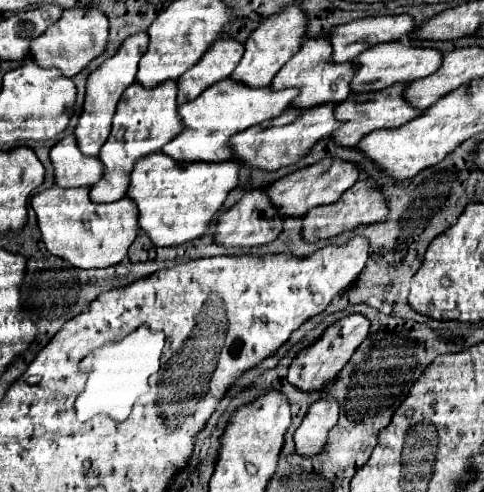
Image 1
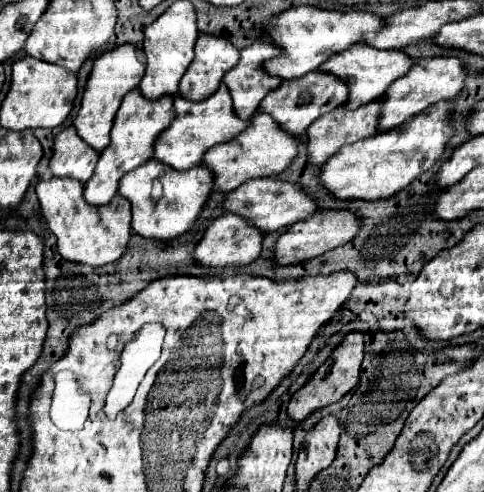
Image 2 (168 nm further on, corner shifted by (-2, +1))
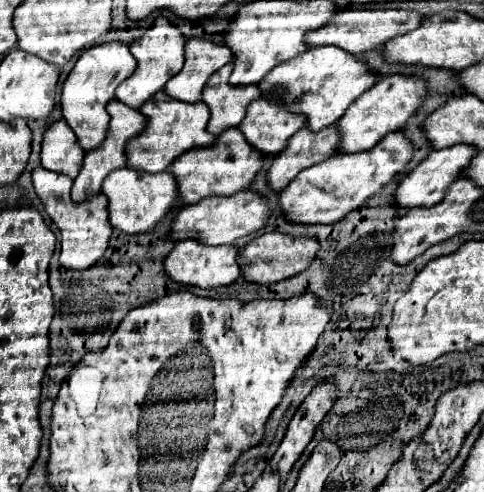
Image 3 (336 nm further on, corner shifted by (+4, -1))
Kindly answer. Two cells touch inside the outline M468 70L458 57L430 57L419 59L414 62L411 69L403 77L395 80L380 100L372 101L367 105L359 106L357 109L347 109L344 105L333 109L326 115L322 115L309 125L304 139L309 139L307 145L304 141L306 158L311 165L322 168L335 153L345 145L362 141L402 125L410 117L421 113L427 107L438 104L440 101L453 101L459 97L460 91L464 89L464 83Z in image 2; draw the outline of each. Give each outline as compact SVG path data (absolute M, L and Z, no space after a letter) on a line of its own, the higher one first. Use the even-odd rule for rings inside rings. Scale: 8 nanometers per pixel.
M430 57L414 62L411 69L403 77L395 80L387 92L383 94L381 110L379 110L378 132L385 132L402 125L410 117L421 113L427 107L440 101L453 101L464 89L468 70L458 57Z
M375 100L367 105L359 106L357 109L347 109L344 105L333 109L326 115L322 115L309 125L304 139L309 139L307 145L304 141L306 158L311 165L322 168L335 153L345 145L350 145L357 141L362 141L378 133L379 110L381 110L382 100Z

